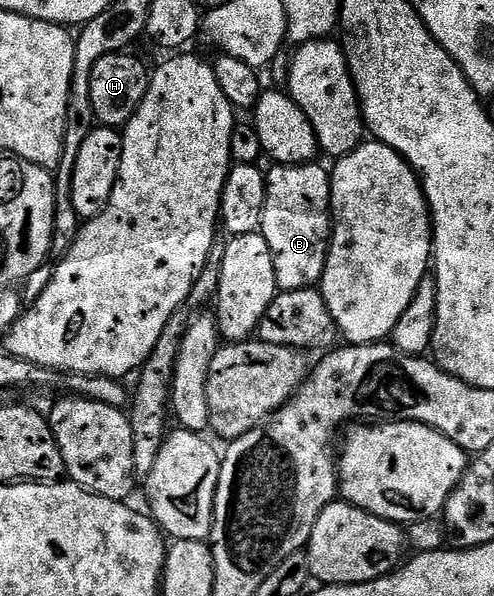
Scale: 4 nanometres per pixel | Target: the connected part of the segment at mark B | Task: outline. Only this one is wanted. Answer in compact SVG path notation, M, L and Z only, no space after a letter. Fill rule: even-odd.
M303 164L301 166L271 165L265 171L266 203L262 213L260 233L268 240L268 248L272 248L272 260L276 268L276 284L279 291L309 290L317 287L322 280L326 267L326 253L330 251L332 233L332 211L330 209L330 175L327 167L319 164Z

